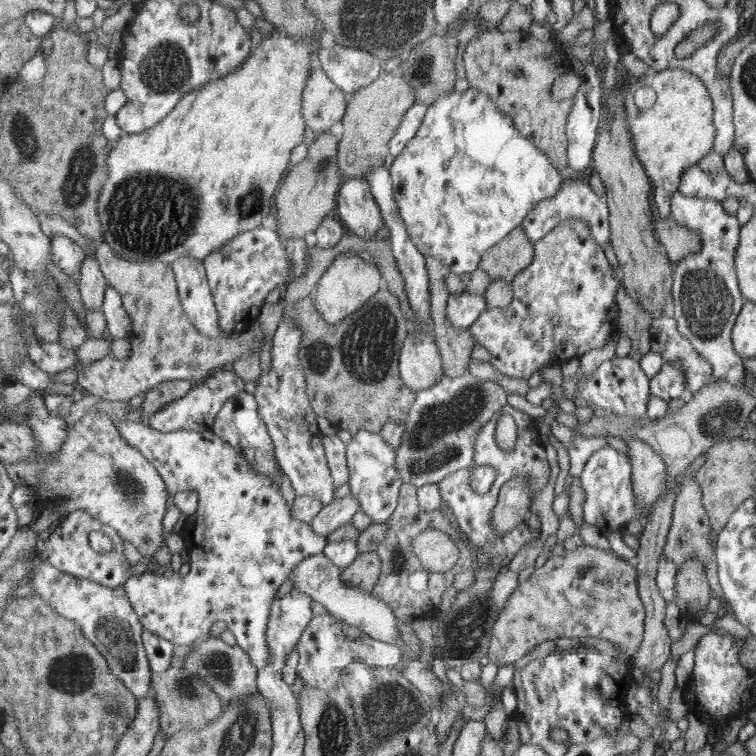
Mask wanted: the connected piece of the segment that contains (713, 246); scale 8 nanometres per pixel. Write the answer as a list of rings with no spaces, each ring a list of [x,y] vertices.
[[[677,192],[671,199],[675,221],[689,231],[699,233],[699,248],[679,260],[674,272],[674,317],[679,332],[691,346],[711,365],[711,381],[726,380],[729,384],[742,386],[746,382],[742,357],[733,349],[730,332],[739,308],[743,306],[741,290],[735,269],[737,222],[735,216],[722,208],[717,200],[682,196]]]

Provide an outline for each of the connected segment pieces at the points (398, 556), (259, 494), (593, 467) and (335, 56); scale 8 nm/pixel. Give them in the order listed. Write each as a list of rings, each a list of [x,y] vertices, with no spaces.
[[[404,483],[400,491],[398,507],[395,509],[394,515],[390,518],[388,524],[390,524],[390,527],[388,528],[386,539],[383,539],[377,550],[382,560],[382,575],[373,590],[373,594],[384,601],[388,601],[393,606],[393,610],[402,624],[403,620],[415,618],[424,612],[422,594],[419,592],[410,593],[409,591],[409,576],[413,572],[427,571],[412,545],[422,532],[427,529],[438,529],[455,539],[455,544],[459,548],[459,560],[457,562],[473,562],[473,558],[466,547],[463,535],[449,526],[447,518],[444,518],[438,509],[433,510],[433,512],[422,510],[418,501],[418,486],[416,484]]]
[[[123,421],[119,423],[118,429],[122,432],[122,436],[126,438],[127,443],[134,445],[135,448],[139,449],[155,465],[159,474],[166,481],[171,494],[195,490],[200,496],[197,512],[187,518],[181,532],[183,538],[187,540],[186,550],[189,550],[191,560],[189,562],[190,569],[187,574],[185,576],[180,576],[179,573],[173,572],[170,577],[165,577],[162,574],[157,575],[155,572],[147,570],[143,572],[142,575],[135,575],[128,578],[127,582],[124,584],[128,599],[130,599],[134,605],[135,612],[138,613],[145,630],[149,630],[150,632],[165,638],[165,640],[173,642],[176,647],[187,647],[194,645],[199,640],[208,636],[211,626],[215,624],[215,620],[222,620],[234,634],[236,645],[241,646],[241,648],[249,654],[251,664],[253,664],[259,671],[263,670],[263,668],[267,668],[267,666],[271,664],[271,648],[267,645],[267,629],[270,622],[271,607],[274,603],[275,596],[277,596],[277,590],[279,590],[279,586],[281,586],[285,580],[289,580],[291,571],[293,571],[294,568],[302,562],[302,560],[324,552],[325,547],[329,543],[327,541],[327,537],[315,532],[311,523],[306,523],[302,520],[296,519],[292,515],[292,507],[287,505],[285,498],[283,498],[283,496],[281,496],[281,492],[279,492],[280,482],[272,480],[270,476],[265,476],[262,472],[257,472],[256,468],[246,460],[246,456],[244,456],[242,452],[237,452],[237,450],[233,449],[227,441],[223,440],[223,437],[219,437],[218,433],[215,433],[213,430],[197,431],[193,429],[181,429],[164,433],[153,428],[151,425],[147,426],[142,422],[135,423],[131,421]]]
[[[605,446],[595,451],[585,463],[579,477],[580,486],[584,489],[585,501],[583,504],[584,521],[591,526],[605,526],[611,530],[619,530],[631,520],[643,521],[644,510],[636,504],[633,481],[634,467],[630,456],[611,446]]]
[[[338,43],[319,51],[318,65],[349,97],[375,82],[383,72],[383,61],[377,55]]]

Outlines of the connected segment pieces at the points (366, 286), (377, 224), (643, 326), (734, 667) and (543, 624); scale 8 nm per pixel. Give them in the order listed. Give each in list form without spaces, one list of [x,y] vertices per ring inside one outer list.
[[[353,252],[339,255],[312,292],[315,308],[329,324],[341,323],[343,319],[354,312],[362,311],[366,304],[369,304],[369,301],[384,288],[383,280],[383,274],[371,260],[363,260]]]
[[[363,178],[344,179],[342,188],[338,193],[337,200],[338,215],[343,220],[347,231],[356,234],[365,239],[373,239],[377,230],[384,228],[383,216],[381,216],[381,208],[375,202],[375,196],[371,192],[371,186]]]
[[[623,286],[617,292],[619,306],[619,332],[630,339],[630,350],[627,354],[633,360],[640,359],[651,350],[651,334],[653,315],[643,309],[643,305],[633,300]]]
[[[710,634],[701,636],[693,648],[693,670],[691,677],[682,690],[682,698],[688,707],[687,712],[693,712],[702,720],[717,722],[735,712],[745,712],[749,704],[751,692],[755,690],[755,676],[751,676],[737,662],[737,646],[739,640],[733,640],[728,634]]]
[[[582,544],[564,555],[551,555],[542,567],[535,570],[524,583],[519,583],[494,624],[494,638],[488,658],[498,667],[513,664],[529,654],[535,646],[556,638],[602,638],[617,646],[623,654],[637,655],[646,635],[646,604],[638,591],[638,571],[610,550]]]

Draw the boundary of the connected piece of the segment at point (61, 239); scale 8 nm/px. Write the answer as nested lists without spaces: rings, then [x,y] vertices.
[[[52,235],[49,242],[54,250],[54,262],[57,267],[63,270],[73,279],[82,277],[82,266],[89,256],[84,249],[67,236]]]

